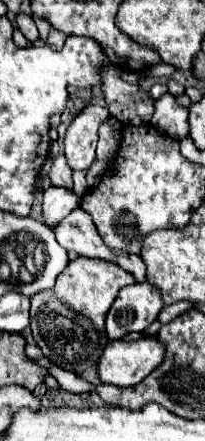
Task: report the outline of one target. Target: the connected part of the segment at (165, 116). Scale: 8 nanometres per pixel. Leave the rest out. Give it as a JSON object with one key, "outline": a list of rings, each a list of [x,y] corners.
{"outline":[[[165,93],[163,97],[159,97],[155,101],[155,109],[150,123],[155,125],[155,129],[159,129],[161,133],[167,133],[167,137],[183,139],[189,135],[187,115],[189,115],[189,109],[179,105],[173,95]]]}

